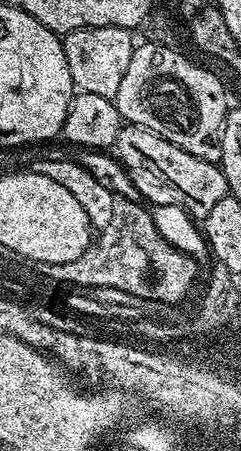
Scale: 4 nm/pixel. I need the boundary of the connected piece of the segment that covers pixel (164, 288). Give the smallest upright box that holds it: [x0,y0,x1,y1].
[63,196,201,306]

